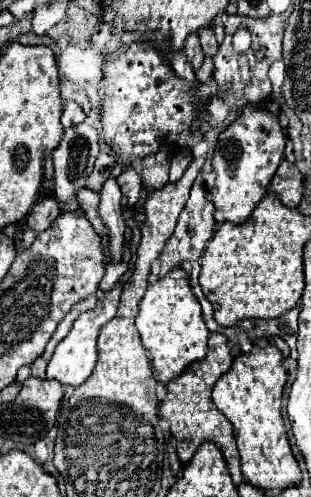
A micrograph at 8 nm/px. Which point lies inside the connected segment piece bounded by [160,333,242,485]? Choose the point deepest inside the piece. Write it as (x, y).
(193, 419)

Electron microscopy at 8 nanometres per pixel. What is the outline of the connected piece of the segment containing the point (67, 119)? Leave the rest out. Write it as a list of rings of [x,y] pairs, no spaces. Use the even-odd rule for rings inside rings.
[[[66,101],[64,113],[62,113],[62,125],[68,129],[68,127],[84,123],[84,121],[86,121],[86,115],[84,115],[82,107],[78,103],[74,103],[74,101]]]

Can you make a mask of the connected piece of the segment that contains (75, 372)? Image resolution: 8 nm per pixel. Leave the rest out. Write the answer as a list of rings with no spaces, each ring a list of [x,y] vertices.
[[[116,285],[112,291],[106,293],[106,299],[102,303],[96,305],[96,309],[88,311],[88,313],[82,313],[74,325],[72,325],[72,331],[56,345],[50,361],[48,361],[48,367],[46,367],[46,379],[56,379],[60,381],[64,387],[80,387],[94,371],[94,365],[96,365],[96,337],[98,337],[98,331],[104,323],[108,323],[114,315],[116,315],[116,309],[118,309],[118,301],[120,301],[120,285]]]

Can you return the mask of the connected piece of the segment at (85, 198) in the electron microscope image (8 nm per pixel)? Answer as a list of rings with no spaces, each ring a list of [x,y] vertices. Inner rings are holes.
[[[80,189],[78,193],[78,199],[92,223],[92,227],[96,229],[96,233],[102,237],[102,245],[104,245],[104,229],[100,227],[100,217],[96,215],[96,207],[98,207],[98,193],[96,191],[90,191],[90,189]]]

